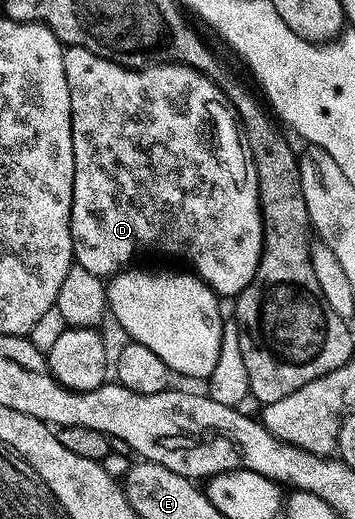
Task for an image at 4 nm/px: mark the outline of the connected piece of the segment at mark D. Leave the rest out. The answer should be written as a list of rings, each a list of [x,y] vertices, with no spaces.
[[[66,48],[64,70],[68,74],[68,90],[72,94],[72,134],[76,150],[76,182],[72,198],[72,238],[77,267],[103,278],[113,278],[125,272],[141,252],[159,248],[166,256],[187,256],[189,267],[220,298],[237,298],[258,277],[258,267],[266,247],[262,232],[262,203],[258,177],[252,171],[252,160],[244,143],[240,121],[226,96],[203,72],[183,64],[155,64],[148,68],[121,68],[83,48]]]

